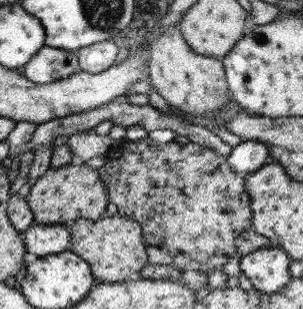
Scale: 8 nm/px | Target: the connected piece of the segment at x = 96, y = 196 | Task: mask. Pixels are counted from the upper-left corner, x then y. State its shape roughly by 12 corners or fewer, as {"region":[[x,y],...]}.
{"region":[[97,169],[47,170],[26,201],[36,224],[99,220],[107,193]]}

